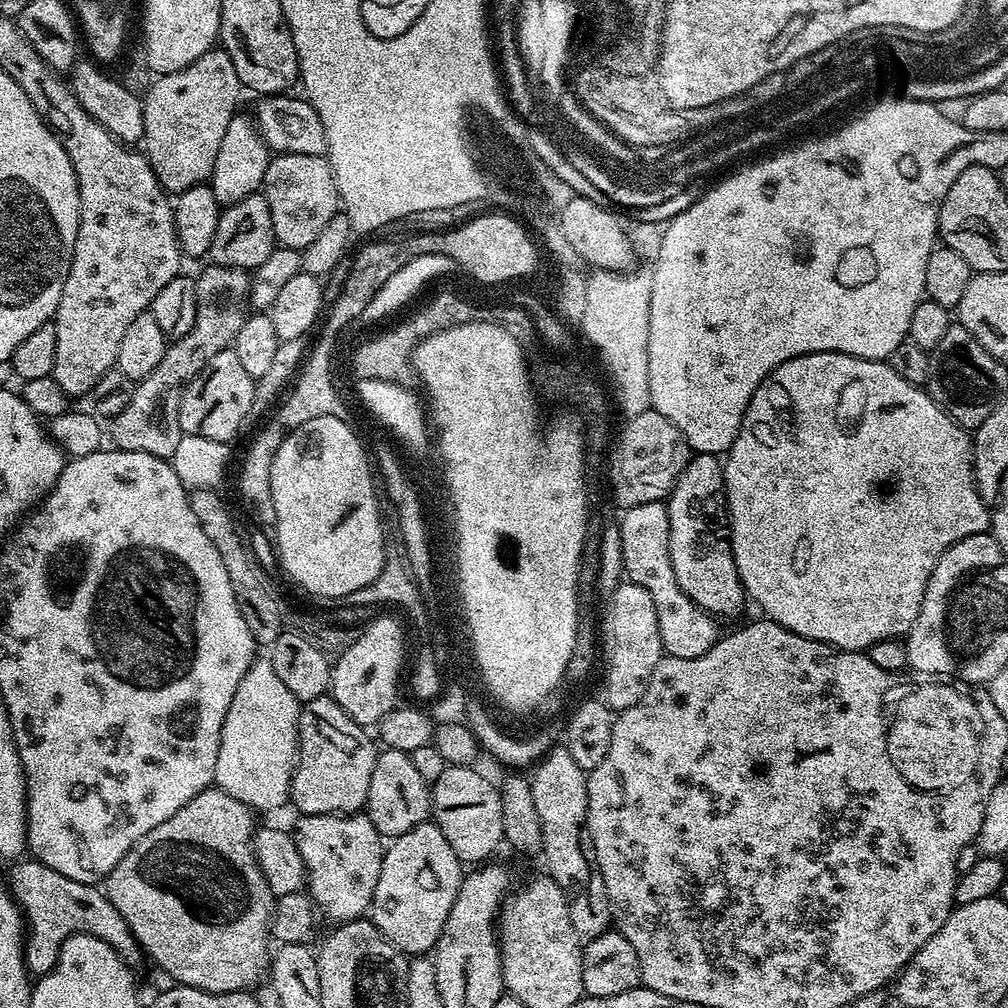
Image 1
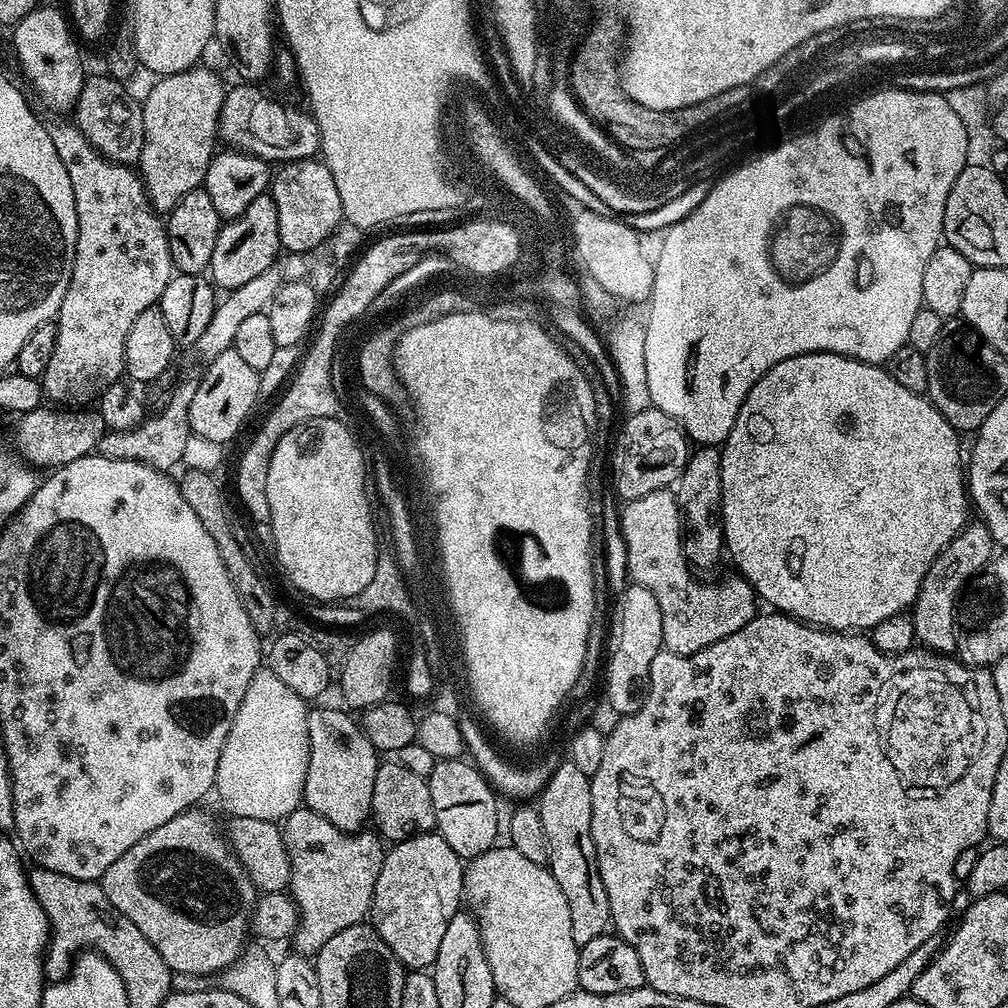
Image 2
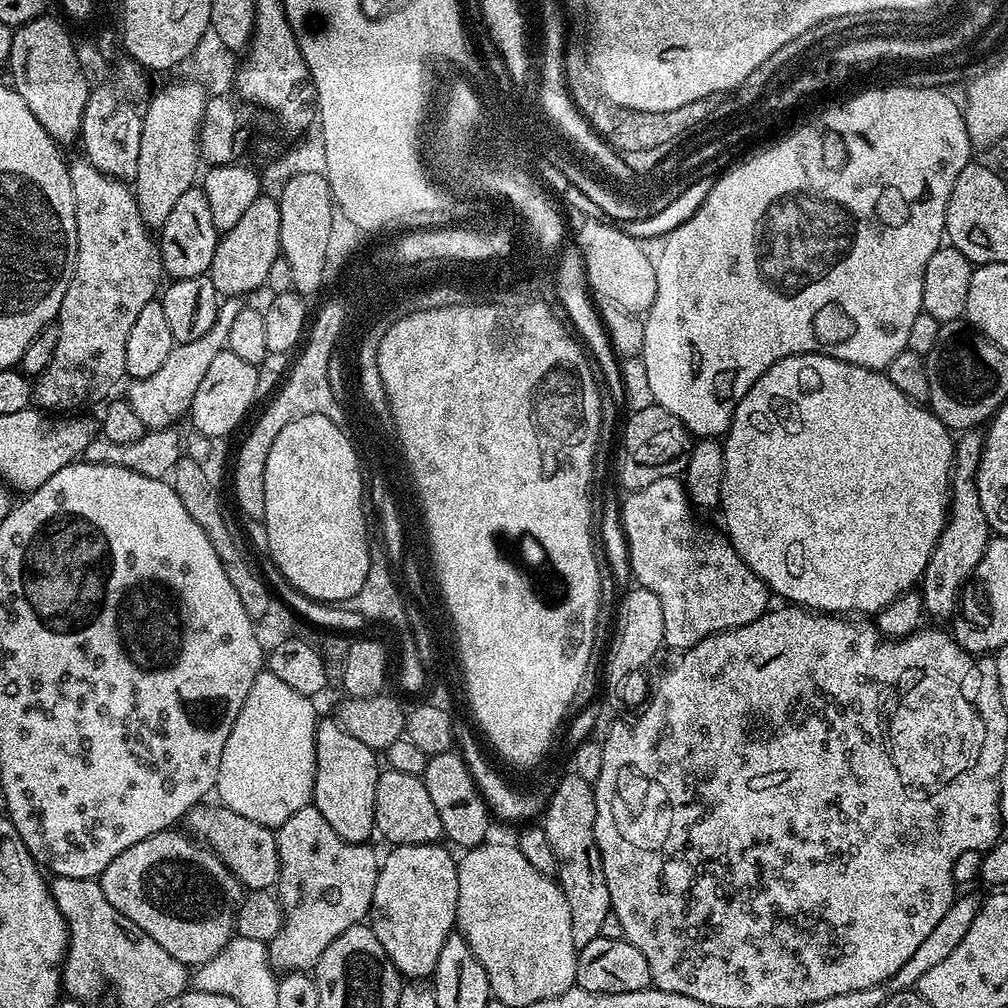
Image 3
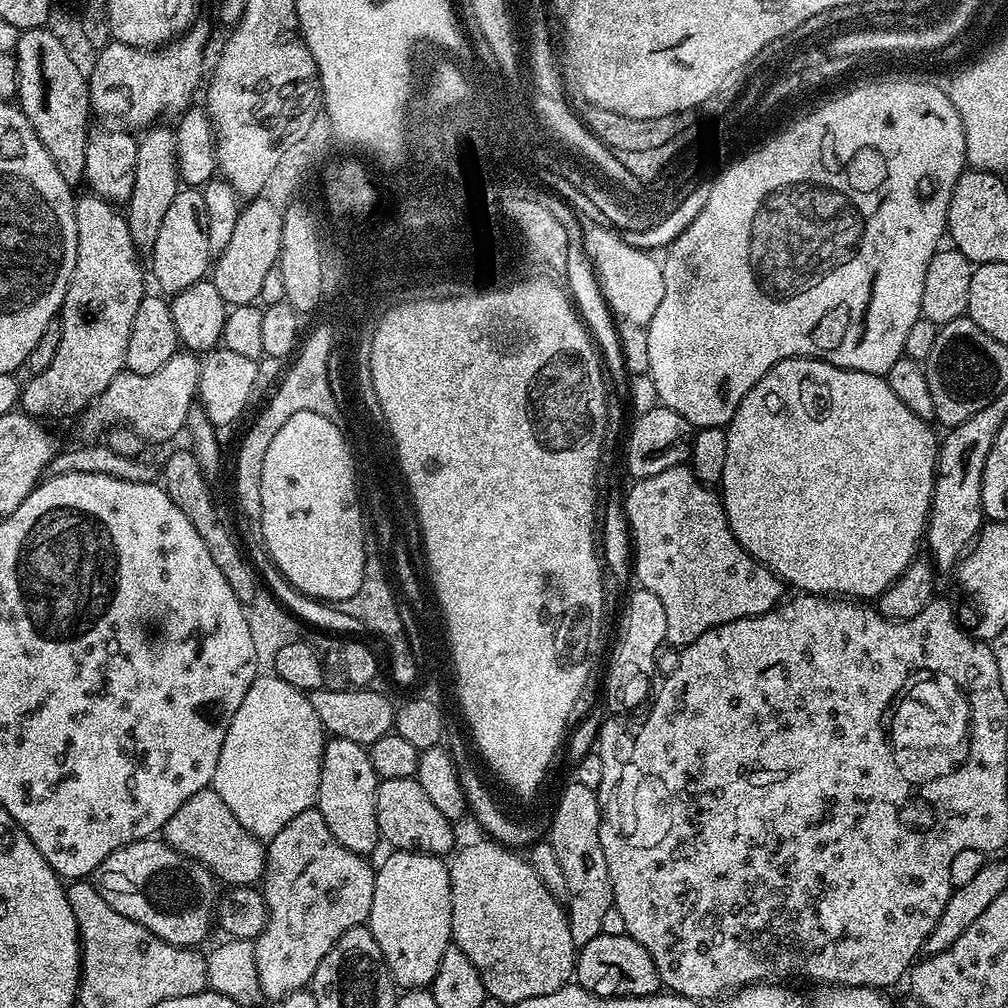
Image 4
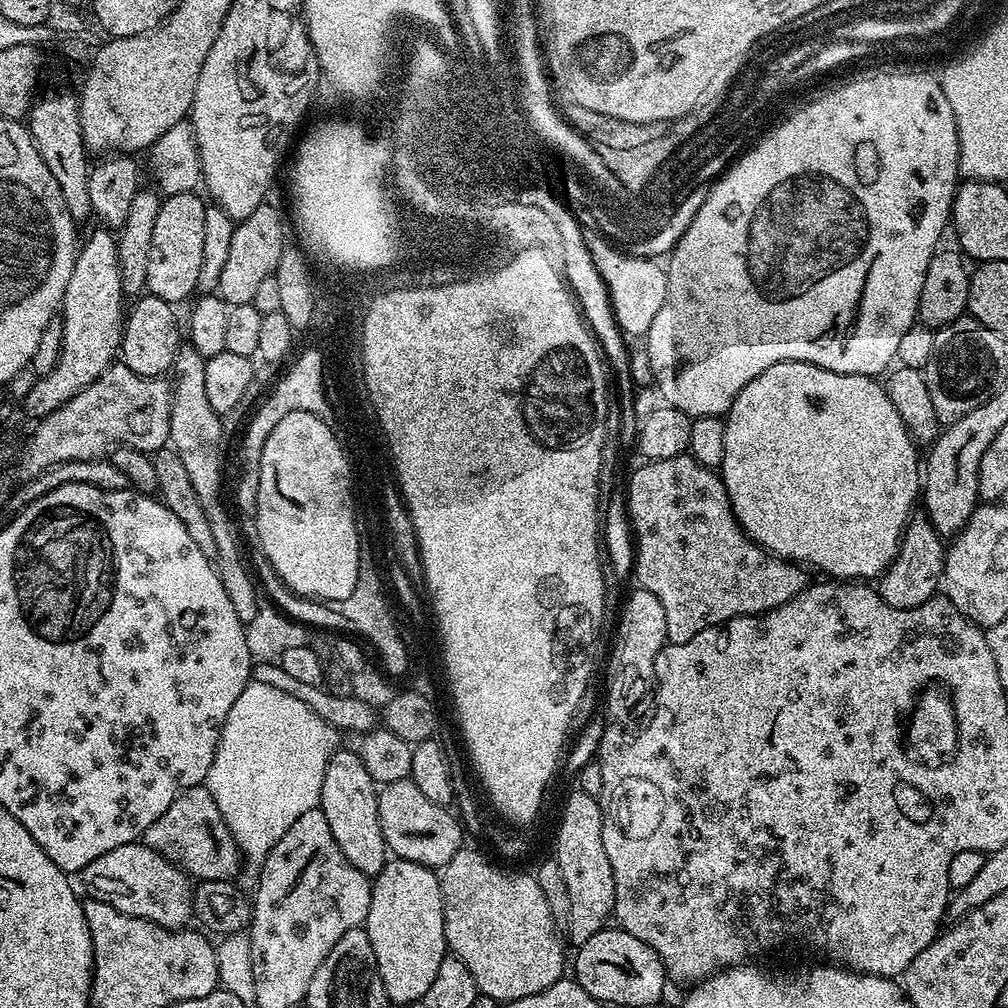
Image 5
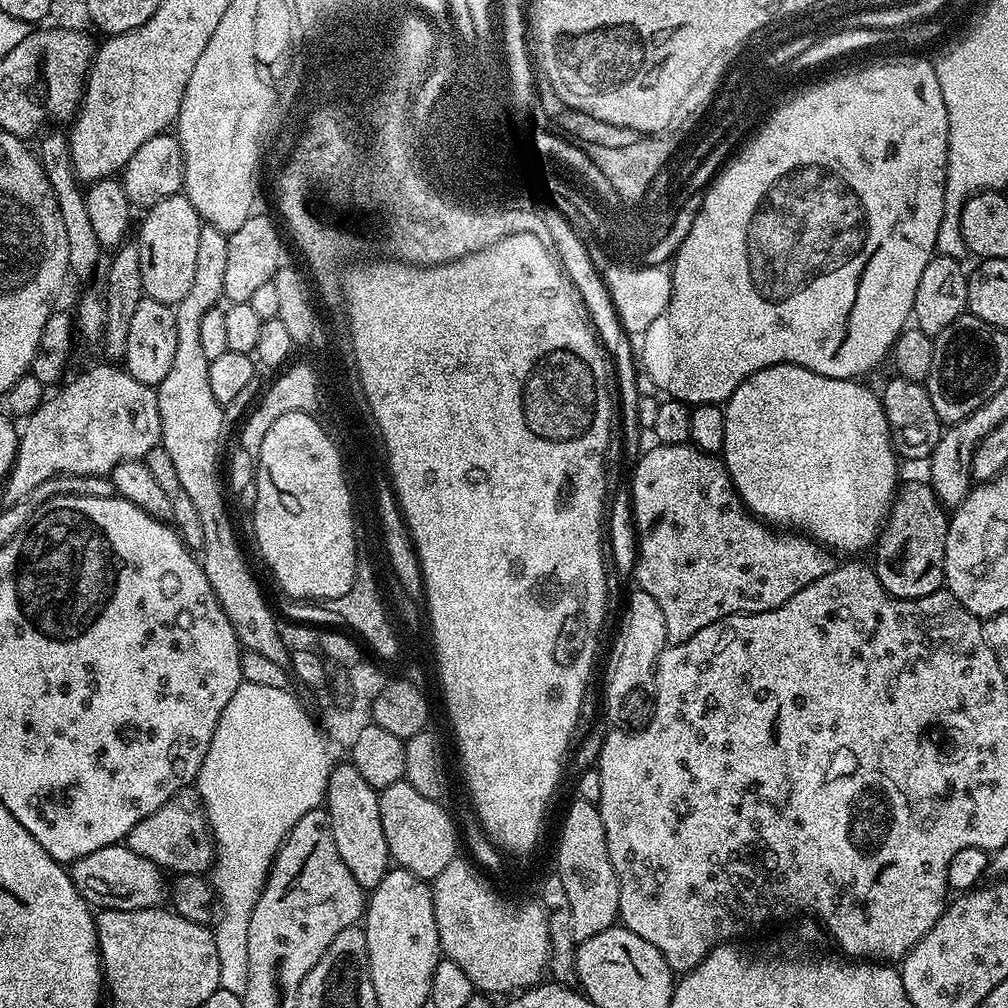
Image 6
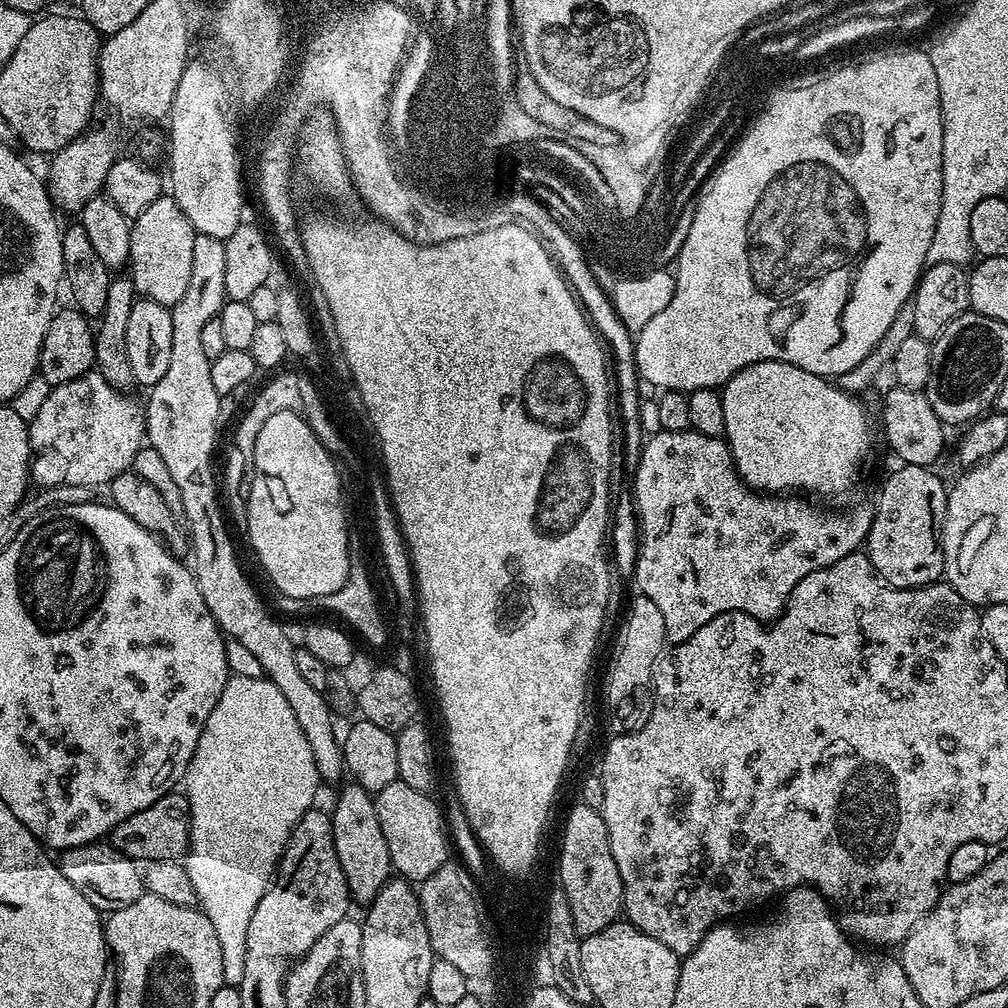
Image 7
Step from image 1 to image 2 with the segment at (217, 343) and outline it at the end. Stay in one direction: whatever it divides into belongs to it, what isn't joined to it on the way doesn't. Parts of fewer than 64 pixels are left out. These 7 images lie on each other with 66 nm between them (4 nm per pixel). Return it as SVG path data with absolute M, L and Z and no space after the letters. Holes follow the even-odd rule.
M194 374L184 380L172 392L172 397L164 404L161 412L149 415L136 427L125 432L105 432L98 442L95 451L106 458L118 458L122 462L142 462L146 466L156 468L160 472L171 473L172 468L181 467L186 454L186 442L190 435L188 411L194 398L194 390L198 390L200 376Z

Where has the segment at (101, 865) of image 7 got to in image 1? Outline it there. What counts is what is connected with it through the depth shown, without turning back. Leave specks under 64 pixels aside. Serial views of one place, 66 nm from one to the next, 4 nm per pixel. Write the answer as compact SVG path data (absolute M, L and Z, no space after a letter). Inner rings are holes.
M209 786L205 792L199 792L193 800L186 802L186 806L182 806L182 810L178 810L178 814L174 814L174 818L166 818L166 822L162 822L162 826L154 826L154 830L150 830L150 834L143 836L125 854L122 862L118 862L118 866L114 866L114 870L110 870L108 877L103 880L102 891L104 895L108 897L109 902L114 906L114 910L118 910L118 914L122 914L122 918L126 918L134 938L140 943L143 955L147 959L149 956L172 979L169 981L207 992L242 992L255 989L255 984L263 976L265 979L270 968L268 940L270 941L274 897L252 849L252 838L255 836L258 827L258 821L255 818L257 819L253 809L246 807L242 802L238 802L238 798L230 798L230 794L226 794L222 789Z

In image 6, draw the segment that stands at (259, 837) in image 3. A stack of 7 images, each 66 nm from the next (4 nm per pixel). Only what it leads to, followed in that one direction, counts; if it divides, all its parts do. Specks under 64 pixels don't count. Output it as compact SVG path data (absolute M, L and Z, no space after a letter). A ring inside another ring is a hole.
M192 786L179 788L164 805L154 810L154 814L142 818L142 822L130 830L126 843L134 854L150 858L150 862L168 874L204 874L214 863L214 841L212 829L208 827L208 815L204 812L199 792Z

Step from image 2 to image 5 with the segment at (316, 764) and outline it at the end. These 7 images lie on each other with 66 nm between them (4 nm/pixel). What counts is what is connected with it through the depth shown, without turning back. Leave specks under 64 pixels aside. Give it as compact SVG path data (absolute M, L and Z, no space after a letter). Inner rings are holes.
M344 751L333 752L326 766L318 806L326 814L326 822L330 822L330 834L334 834L338 850L346 854L346 862L354 870L362 870L364 876L374 878L390 859L388 843L382 838L382 826L378 822L378 785L370 778L366 766L362 766L359 751Z

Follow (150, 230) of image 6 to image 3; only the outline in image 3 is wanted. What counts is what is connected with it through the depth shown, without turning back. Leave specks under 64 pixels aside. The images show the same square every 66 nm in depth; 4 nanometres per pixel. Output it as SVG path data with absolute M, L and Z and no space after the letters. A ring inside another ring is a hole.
M194 186L178 198L170 218L158 229L160 261L165 273L172 280L185 280L203 276L212 267L218 233L214 221L210 219L210 202L206 202L203 187Z

